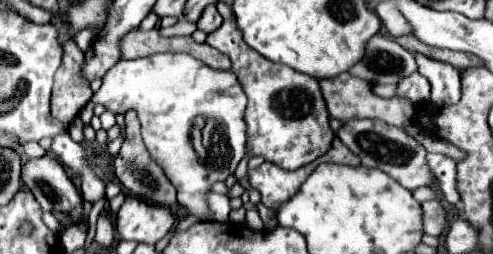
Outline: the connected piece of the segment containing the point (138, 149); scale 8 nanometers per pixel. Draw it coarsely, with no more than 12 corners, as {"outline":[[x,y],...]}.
{"outline":[[136,111],[114,173],[148,203],[176,203],[174,185],[142,143]]}

